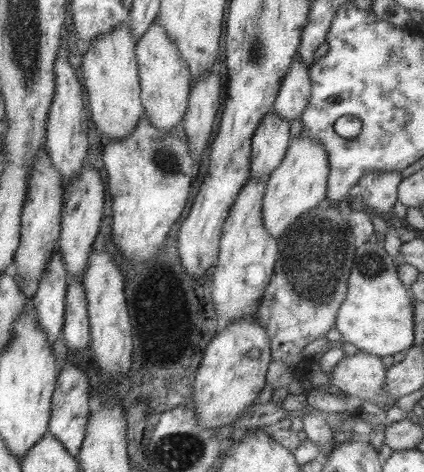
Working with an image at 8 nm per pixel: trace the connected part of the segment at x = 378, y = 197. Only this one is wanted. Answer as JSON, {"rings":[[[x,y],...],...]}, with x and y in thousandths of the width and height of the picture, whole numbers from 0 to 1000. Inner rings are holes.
{"rings":[[[880,360],[858,364],[844,383],[851,413],[870,449],[913,460],[939,424],[939,392],[948,386],[943,362]]]}

